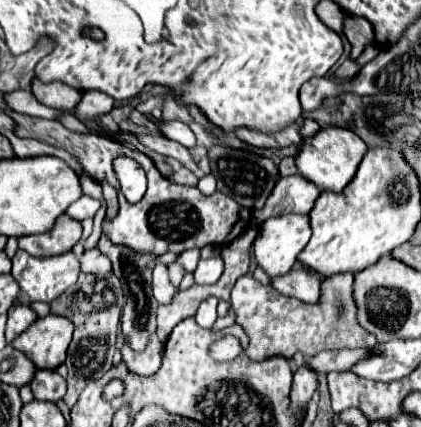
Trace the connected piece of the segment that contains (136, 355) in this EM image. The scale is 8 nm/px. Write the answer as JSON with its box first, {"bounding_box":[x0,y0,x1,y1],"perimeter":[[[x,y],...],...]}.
{"bounding_box":[122,333,164,375],"perimeter":[[[154,333],[150,335],[150,341],[144,351],[134,351],[130,347],[130,339],[124,337],[122,359],[130,371],[136,371],[140,375],[150,375],[150,373],[156,373],[156,369],[160,367],[162,351],[164,351],[164,345],[158,341],[158,337]]]}

